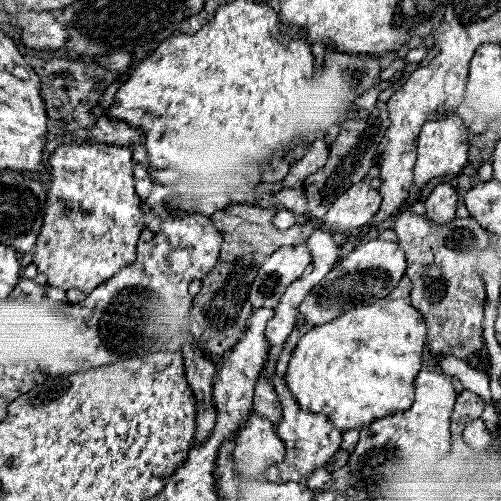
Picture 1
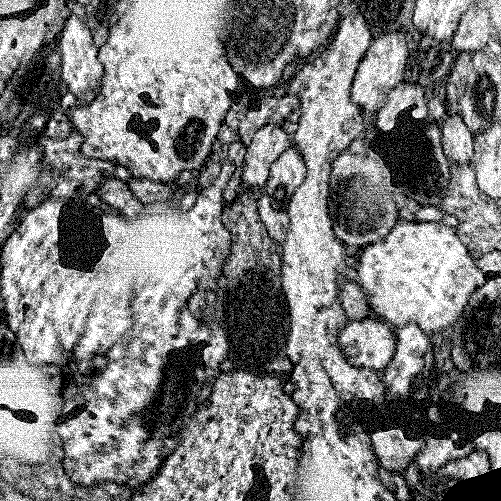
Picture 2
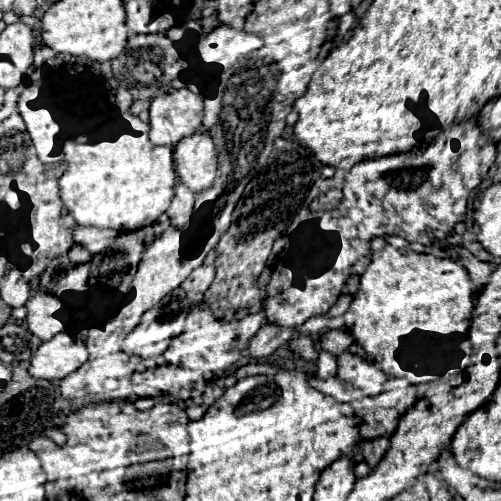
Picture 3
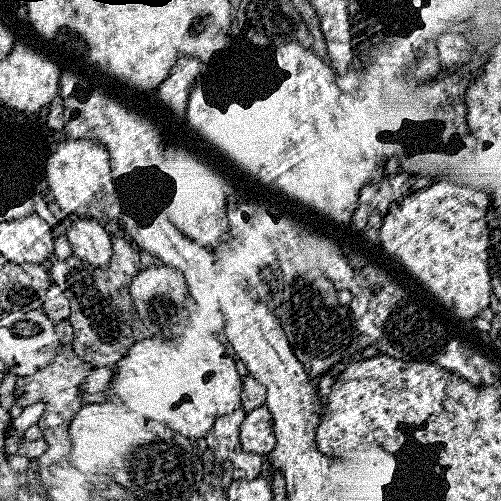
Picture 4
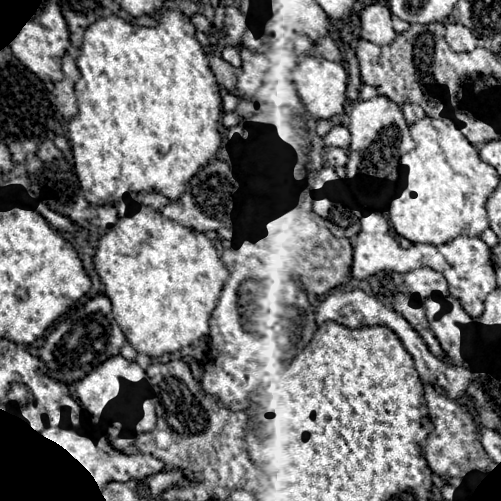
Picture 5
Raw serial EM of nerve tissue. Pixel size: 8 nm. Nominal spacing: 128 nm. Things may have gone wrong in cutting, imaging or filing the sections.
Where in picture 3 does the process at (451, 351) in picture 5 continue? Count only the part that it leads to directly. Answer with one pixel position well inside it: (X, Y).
(197, 166)

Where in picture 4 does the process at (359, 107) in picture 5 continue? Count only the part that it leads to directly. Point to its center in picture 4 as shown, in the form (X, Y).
(165, 307)

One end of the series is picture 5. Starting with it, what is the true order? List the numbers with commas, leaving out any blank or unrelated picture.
5, 1, 4, 2, 3

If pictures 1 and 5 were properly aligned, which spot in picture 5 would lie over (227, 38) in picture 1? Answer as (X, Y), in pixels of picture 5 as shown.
(103, 72)

